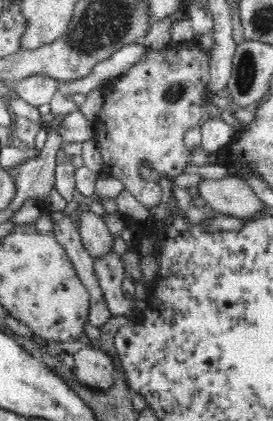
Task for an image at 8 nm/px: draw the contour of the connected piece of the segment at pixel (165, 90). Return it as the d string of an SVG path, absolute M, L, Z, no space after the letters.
M195 46L149 50L147 62L117 78L113 86L103 92L103 110L95 124L95 143L101 151L105 170L120 180L124 190L129 190L145 207L161 202L162 189L157 182L143 179L138 171L141 164L146 162L175 180L192 160L184 136L187 129L206 118L203 102L207 99L210 62L211 54Z

